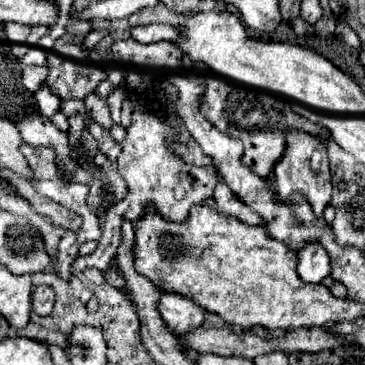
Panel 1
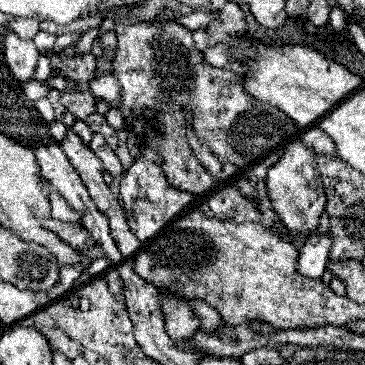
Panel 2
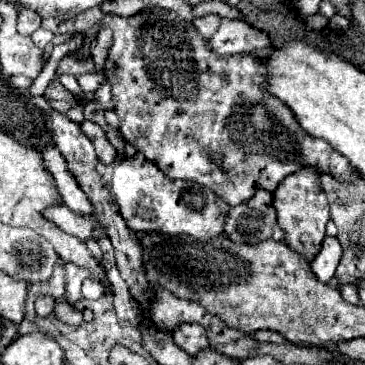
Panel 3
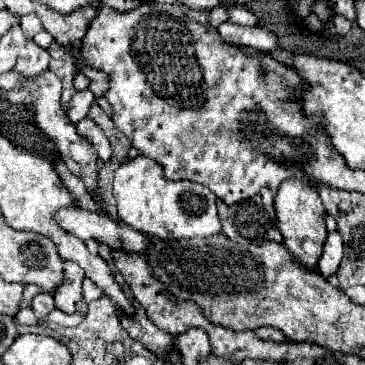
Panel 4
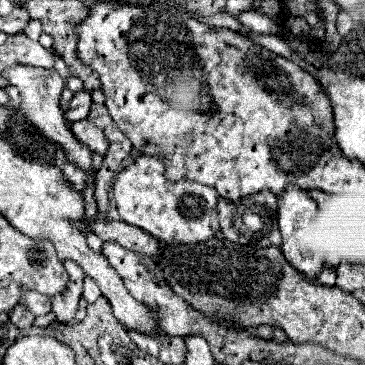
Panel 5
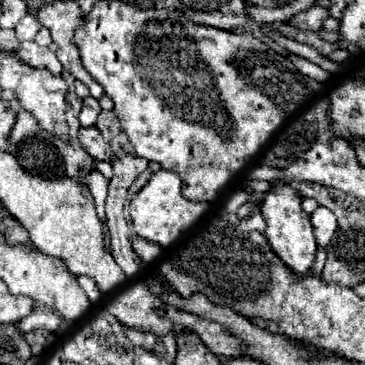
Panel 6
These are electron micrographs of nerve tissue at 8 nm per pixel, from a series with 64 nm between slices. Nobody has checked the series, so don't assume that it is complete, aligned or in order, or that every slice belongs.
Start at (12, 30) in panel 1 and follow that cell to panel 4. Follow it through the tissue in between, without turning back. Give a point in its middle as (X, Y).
(31, 24)

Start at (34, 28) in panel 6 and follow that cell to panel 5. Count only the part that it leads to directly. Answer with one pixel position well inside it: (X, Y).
(17, 20)

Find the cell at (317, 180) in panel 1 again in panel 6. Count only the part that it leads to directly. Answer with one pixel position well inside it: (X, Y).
(290, 234)

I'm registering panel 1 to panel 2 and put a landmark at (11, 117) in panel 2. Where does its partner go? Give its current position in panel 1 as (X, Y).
(8, 102)

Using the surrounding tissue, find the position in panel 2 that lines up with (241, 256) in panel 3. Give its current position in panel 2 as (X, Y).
(231, 240)

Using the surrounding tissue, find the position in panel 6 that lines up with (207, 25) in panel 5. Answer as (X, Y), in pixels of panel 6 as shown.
(215, 32)

